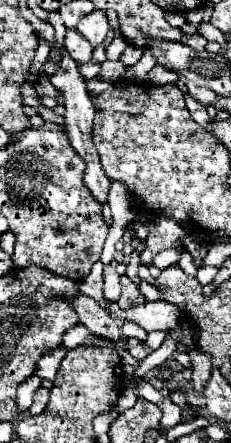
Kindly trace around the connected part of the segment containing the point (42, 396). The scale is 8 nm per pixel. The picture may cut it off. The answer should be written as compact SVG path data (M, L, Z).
M38 388L38 392L34 394L34 404L30 406L30 414L32 416L36 416L36 414L40 414L44 408L46 408L46 402L48 402L48 396L50 396L50 392L46 390L46 388Z

